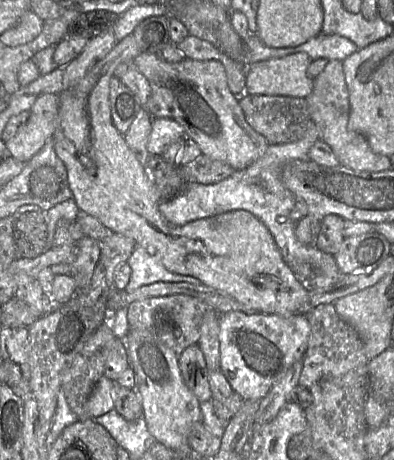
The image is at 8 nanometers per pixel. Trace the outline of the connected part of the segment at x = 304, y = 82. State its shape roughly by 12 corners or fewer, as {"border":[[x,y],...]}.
{"border":[[298,52],[247,64],[245,93],[306,99]]}

